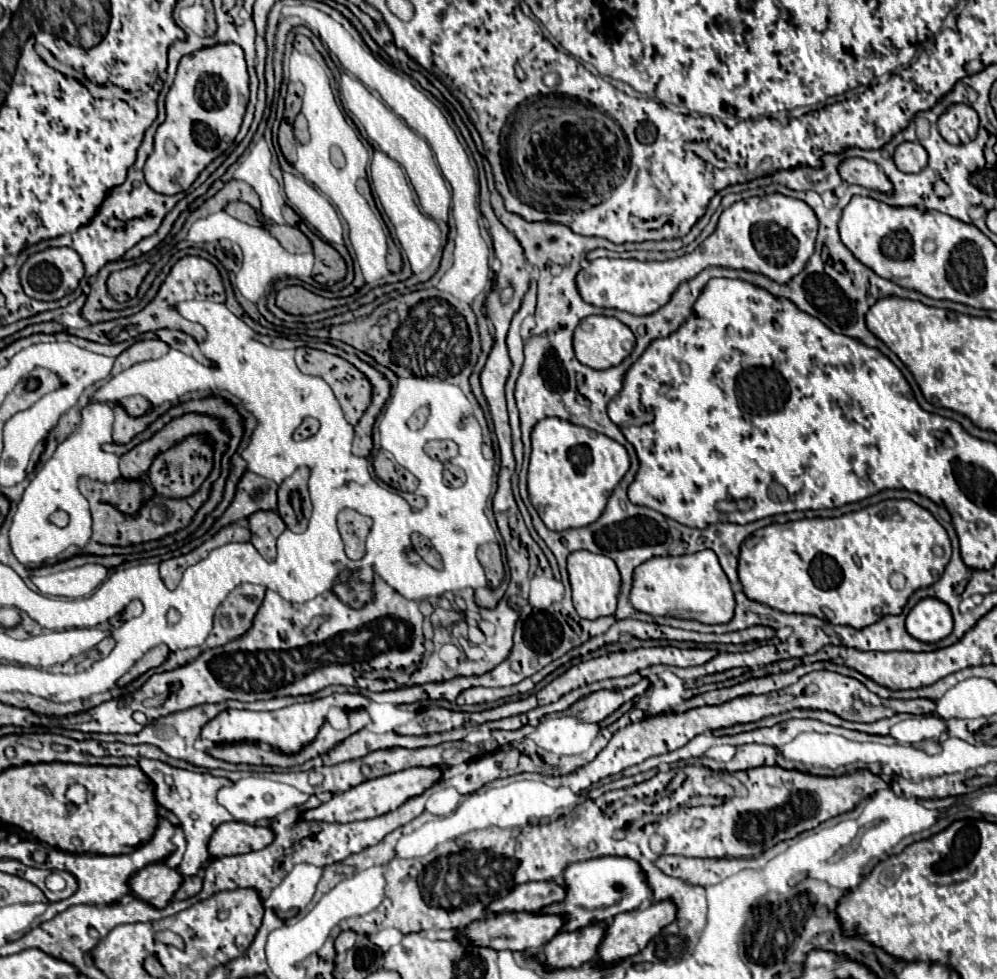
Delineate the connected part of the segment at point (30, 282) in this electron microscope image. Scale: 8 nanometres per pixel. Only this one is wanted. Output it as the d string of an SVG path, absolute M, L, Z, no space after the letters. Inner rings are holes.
M49 247L41 253L31 255L23 267L21 267L21 285L23 291L39 301L57 301L69 293L73 293L79 285L79 281L85 275L85 267L81 257L77 257L77 251L69 247Z

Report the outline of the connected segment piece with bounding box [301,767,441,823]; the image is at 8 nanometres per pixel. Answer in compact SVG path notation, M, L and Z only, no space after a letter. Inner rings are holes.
M429 767L429 769L405 769L401 773L391 773L391 775L371 779L371 781L363 781L361 785L355 785L349 791L333 795L329 801L321 803L319 807L303 811L301 819L303 821L327 821L327 823L335 823L335 821L349 823L349 821L357 821L357 819L373 819L373 817L379 817L379 815L385 815L385 813L397 809L409 797L421 795L439 777L441 777L441 769Z

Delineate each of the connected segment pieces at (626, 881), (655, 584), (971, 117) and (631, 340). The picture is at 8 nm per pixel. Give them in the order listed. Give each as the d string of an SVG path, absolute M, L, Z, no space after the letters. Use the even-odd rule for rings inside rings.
M597 857L593 861L571 863L565 867L559 885L567 893L565 899L545 905L539 911L541 915L563 917L563 927L559 929L559 933L569 933L595 923L611 921L615 915L635 911L641 907L641 903L645 903L645 899L651 899L645 877L641 877L641 869L637 869L637 863L627 857Z
M711 549L681 555L681 557L653 557L635 569L633 589L629 597L637 611L649 615L667 615L675 619L693 619L705 625L729 623L735 611L735 597L717 555Z
M953 105L939 117L939 133L951 145L965 145L977 137L979 117L969 105Z
M591 315L591 317L585 317L581 321L581 325L575 329L573 347L575 347L577 359L583 365L597 369L597 371L603 371L603 369L617 367L619 363L623 363L631 355L631 351L635 349L635 335L627 325L623 325L621 321L617 321L613 317Z

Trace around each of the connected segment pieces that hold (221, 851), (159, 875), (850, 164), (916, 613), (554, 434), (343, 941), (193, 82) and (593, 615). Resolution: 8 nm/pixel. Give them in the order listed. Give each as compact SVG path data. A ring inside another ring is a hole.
M231 821L219 825L211 835L209 855L213 859L219 859L219 857L231 857L249 851L259 851L267 847L271 841L273 841L273 833L269 833L269 827Z
M153 863L137 871L129 879L129 887L137 899L153 905L155 909L163 909L173 899L181 881L183 875L175 869L169 869L165 863Z
M845 159L839 167L841 179L849 185L861 185L871 191L879 191L885 195L893 193L893 183L885 173L871 161L865 159Z
M931 597L919 601L907 615L907 633L923 643L937 643L953 631L953 617L945 603Z
M557 417L539 421L531 433L531 443L533 443L533 451L531 451L531 463L529 463L529 497L539 517L543 519L543 523L551 531L579 529L595 523L603 515L609 495L629 471L631 463L629 463L627 449L617 441L609 439L607 435L595 433L591 429L573 425Z
M341 931L341 935L335 939L335 951L337 953L343 953L343 951L349 951L353 945L355 945L355 933L353 931Z
M225 43L185 55L167 93L167 119L155 133L155 149L145 163L145 181L161 195L187 191L199 173L235 141L249 103L249 75L239 45Z
M575 551L567 559L567 571L569 571L571 589L573 589L573 605L579 617L595 621L599 617L615 615L617 599L621 593L621 575L615 561L611 561L605 555L595 555L589 551Z

